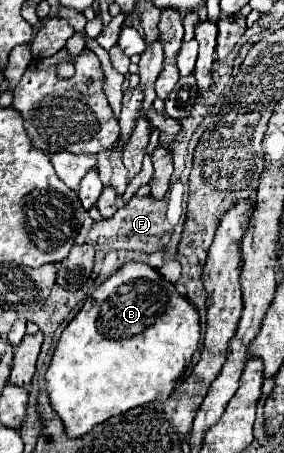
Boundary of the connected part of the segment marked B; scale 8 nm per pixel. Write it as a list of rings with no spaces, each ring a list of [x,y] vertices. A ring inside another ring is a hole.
[[[125,263],[87,297],[81,311],[63,329],[45,373],[49,403],[63,421],[67,437],[83,437],[109,417],[123,415],[151,401],[165,401],[189,365],[199,335],[199,313],[191,301],[177,295],[173,283],[165,281],[157,269],[145,263]]]

